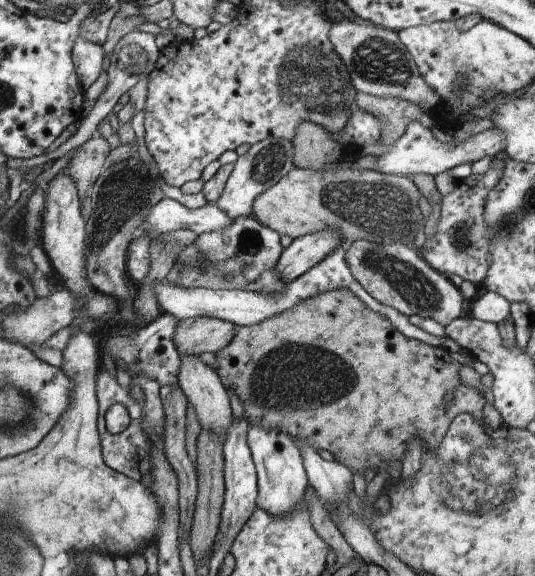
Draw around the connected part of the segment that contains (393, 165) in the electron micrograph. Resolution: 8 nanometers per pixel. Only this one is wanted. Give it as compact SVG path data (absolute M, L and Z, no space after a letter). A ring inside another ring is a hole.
M412 121L404 131L404 134L394 143L394 147L390 146L388 152L378 157L377 168L375 170L387 175L402 175L408 176L410 174L432 174L436 176L439 172L446 172L458 165L465 165L466 163L471 164L477 160L482 160L486 156L494 158L498 152L505 150L505 138L500 136L500 130L498 127L492 127L485 130L483 133L469 136L463 141L454 141L440 143L439 140L434 136L434 133L428 127L425 127L421 122Z

